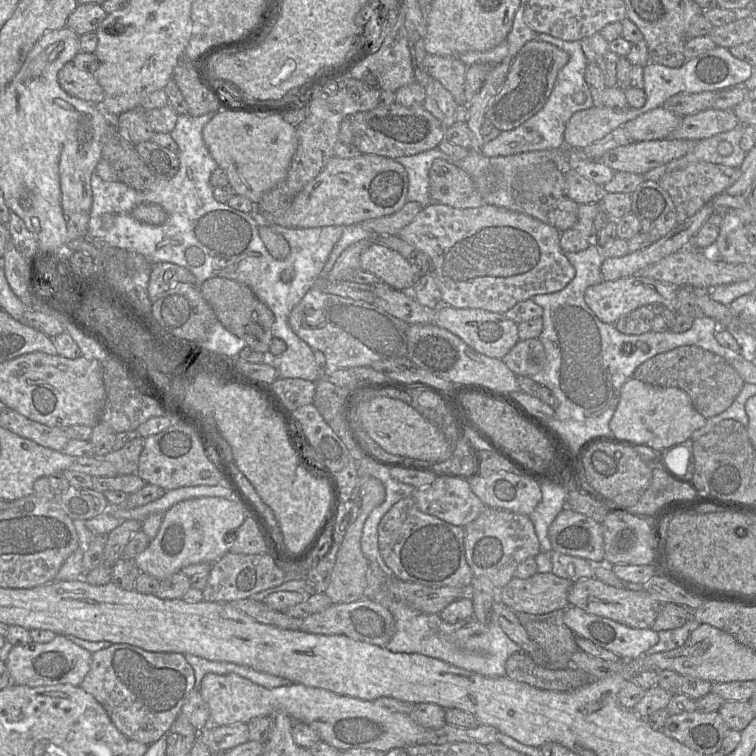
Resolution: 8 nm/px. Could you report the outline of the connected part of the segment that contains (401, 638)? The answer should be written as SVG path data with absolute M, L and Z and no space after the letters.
M395 598L379 599L378 604L388 609L395 619L395 634L385 646L393 653L417 653L486 677L497 678L506 676L506 660L521 651L498 623L491 621L483 624L474 614L456 623L448 623L442 620L440 614L420 613Z

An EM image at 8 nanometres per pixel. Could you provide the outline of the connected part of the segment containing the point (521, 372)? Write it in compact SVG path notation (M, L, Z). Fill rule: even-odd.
M538 338L519 340L501 359L517 376L531 377L546 364L544 346Z

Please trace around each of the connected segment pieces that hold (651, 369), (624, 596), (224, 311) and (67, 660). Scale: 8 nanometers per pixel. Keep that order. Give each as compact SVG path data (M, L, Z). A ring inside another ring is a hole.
M695 345L680 346L655 355L639 365L632 377L653 386L675 387L685 391L694 408L706 419L724 412L745 383L724 358Z
M596 577L573 582L568 592L569 606L577 606L587 613L612 619L632 628L648 629L653 625L661 603L647 591L616 588Z
M211 277L200 285L200 291L224 327L242 338L255 351L273 358L269 348L273 338L274 314L247 285L225 277Z
M58 634L50 642L32 642L28 645L13 646L5 663L11 677L11 684L29 687L56 684L80 686L90 670L92 654L67 636Z

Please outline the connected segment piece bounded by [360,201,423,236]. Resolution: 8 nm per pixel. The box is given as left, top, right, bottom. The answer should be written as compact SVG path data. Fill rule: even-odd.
M407 201L403 208L390 215L360 223L363 229L374 236L397 235L409 225L423 207L417 202Z

